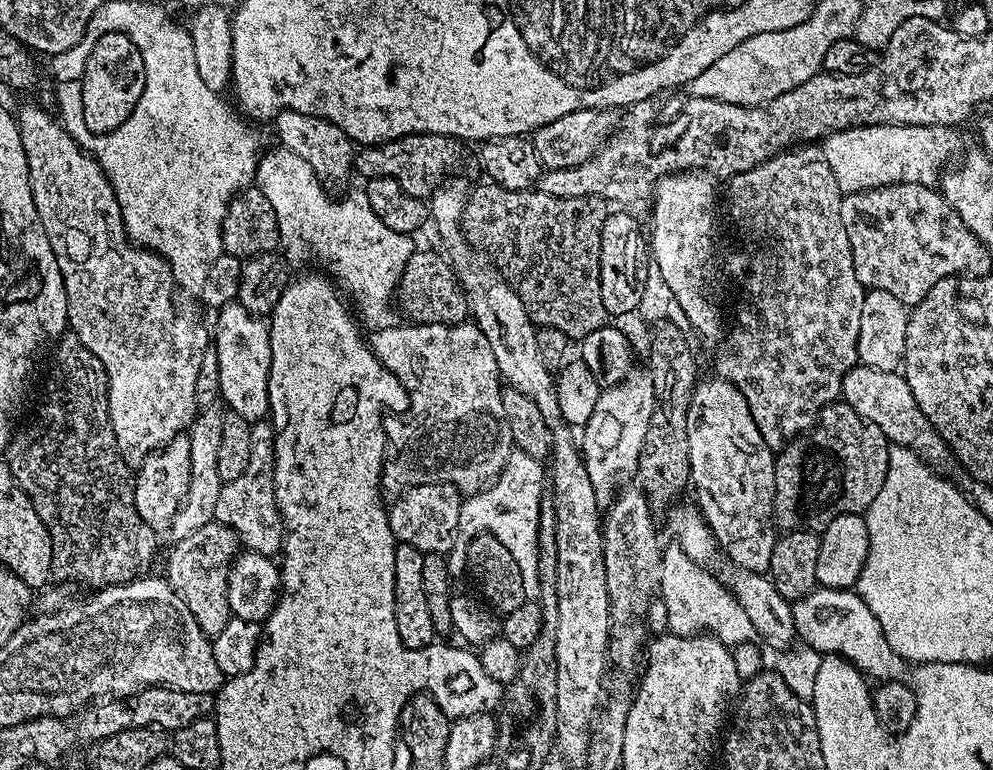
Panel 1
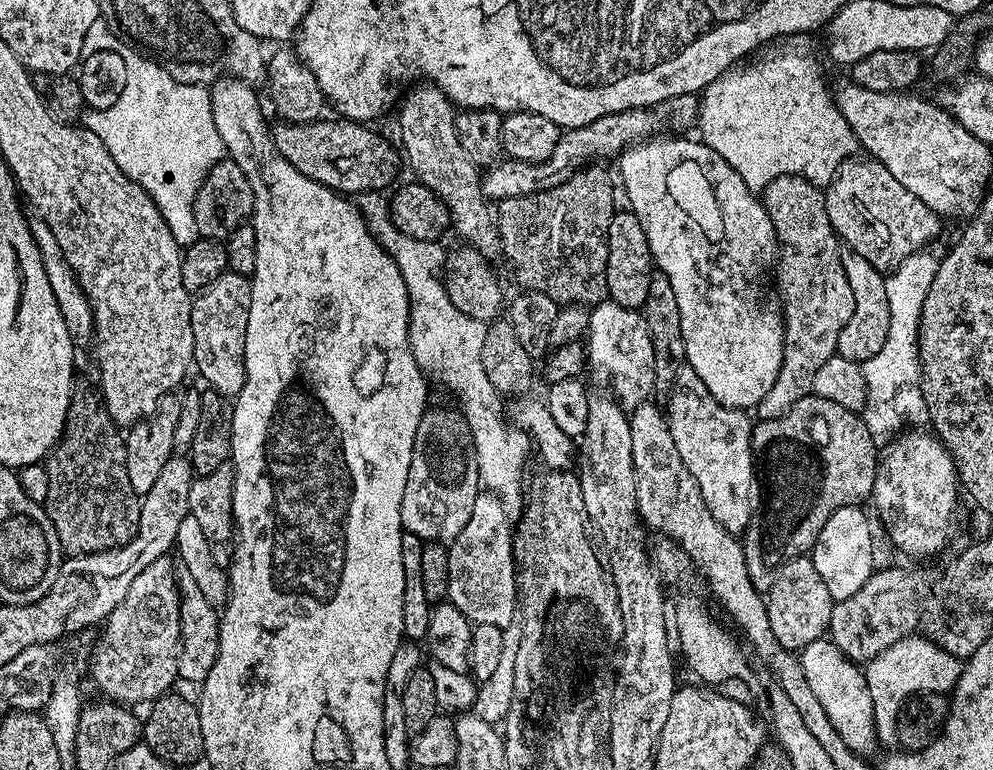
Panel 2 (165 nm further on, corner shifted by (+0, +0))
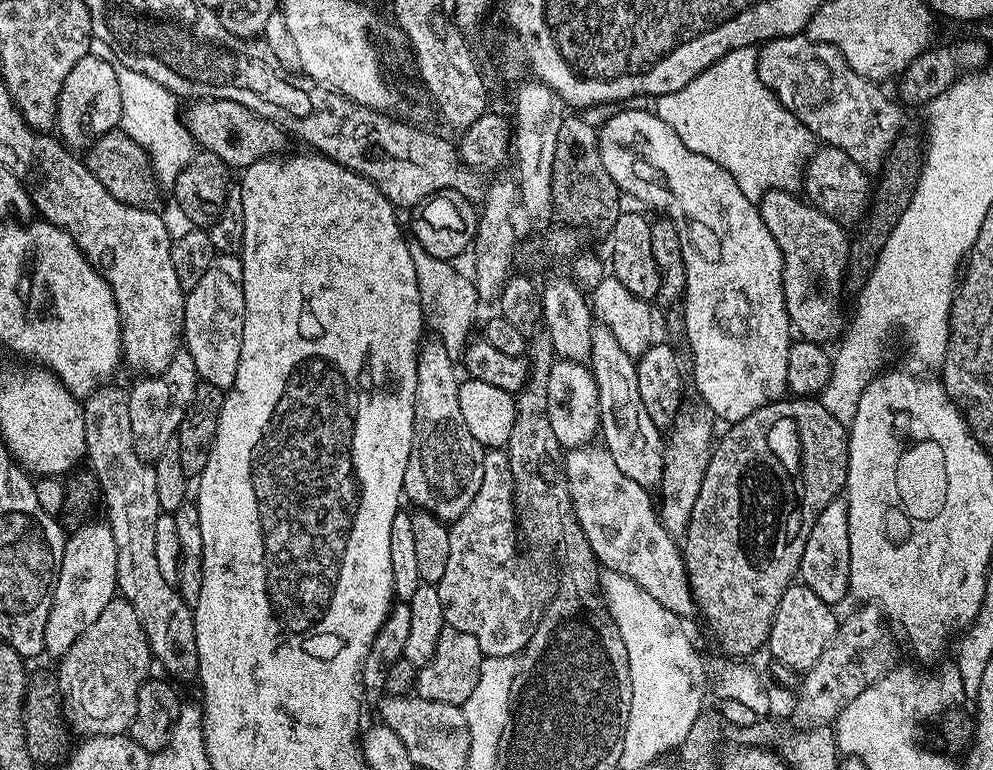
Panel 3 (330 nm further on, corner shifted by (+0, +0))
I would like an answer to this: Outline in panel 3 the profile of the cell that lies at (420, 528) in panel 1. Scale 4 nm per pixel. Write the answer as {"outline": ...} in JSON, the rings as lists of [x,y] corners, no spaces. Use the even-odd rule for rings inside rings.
{"outline":[[[432,338],[432,341],[421,343],[420,354],[416,357],[416,373],[418,374],[418,382],[416,383],[416,405],[414,406],[414,438],[412,439],[412,449],[410,450],[410,462],[406,462],[406,478],[404,479],[404,495],[403,499],[408,500],[421,512],[429,512],[434,514],[442,521],[451,522],[458,519],[464,513],[466,506],[470,506],[470,502],[474,502],[474,494],[478,494],[478,486],[482,486],[482,462],[484,461],[484,453],[486,448],[470,434],[470,429],[466,426],[466,421],[462,418],[462,411],[459,405],[459,386],[461,377],[456,377],[456,364],[453,353],[446,350],[446,346],[440,343],[439,339]]]}

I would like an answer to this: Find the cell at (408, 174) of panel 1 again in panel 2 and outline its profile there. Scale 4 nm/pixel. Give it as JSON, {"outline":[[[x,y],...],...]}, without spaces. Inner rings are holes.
{"outline":[[[321,118],[313,124],[289,124],[287,122],[277,123],[271,129],[273,144],[277,148],[277,153],[294,166],[306,178],[318,182],[324,188],[335,188],[341,194],[359,194],[362,192],[375,192],[387,189],[387,184],[396,176],[396,171],[402,164],[402,156],[399,151],[392,149],[392,144],[384,136],[379,136],[376,132],[371,132],[369,125],[355,120],[337,119],[337,124],[329,118]]]}

